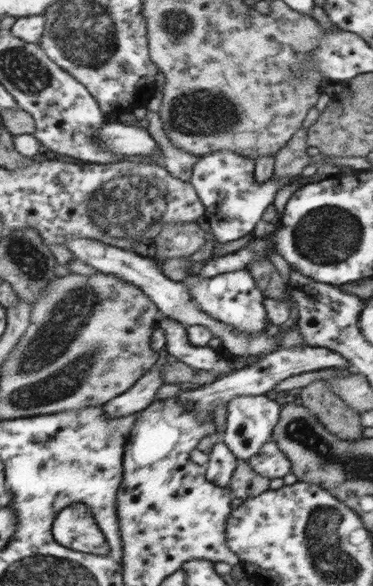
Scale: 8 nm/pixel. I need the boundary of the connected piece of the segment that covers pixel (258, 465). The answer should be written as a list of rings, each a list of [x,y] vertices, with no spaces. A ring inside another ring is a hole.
[[[268,440],[248,462],[258,474],[271,479],[284,478],[291,470],[290,460],[274,440]]]

